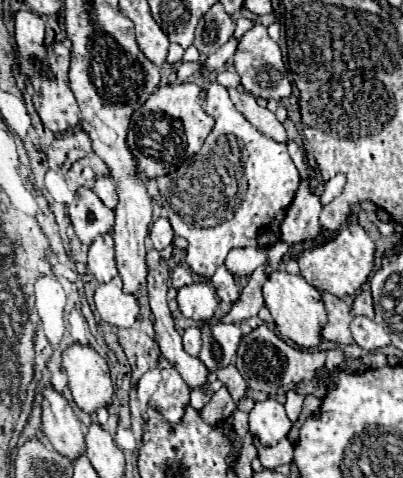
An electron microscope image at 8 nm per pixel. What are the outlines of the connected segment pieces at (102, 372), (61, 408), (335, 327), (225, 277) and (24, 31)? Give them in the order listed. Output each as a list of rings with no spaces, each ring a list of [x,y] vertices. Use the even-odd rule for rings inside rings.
[[[72,344],[64,356],[64,370],[76,406],[86,414],[96,414],[100,408],[112,404],[114,386],[106,360],[90,346]]]
[[[54,388],[44,390],[42,432],[50,440],[54,450],[64,458],[76,460],[80,454],[84,454],[86,442],[82,422],[78,420],[66,398]]]
[[[320,292],[320,296],[322,296],[322,302],[324,302],[326,312],[328,312],[328,322],[322,328],[322,336],[326,340],[336,342],[336,344],[354,342],[352,334],[350,334],[350,328],[348,328],[352,318],[354,318],[350,308],[338,296],[332,296],[328,292]]]
[[[220,266],[214,274],[214,287],[216,294],[222,302],[233,304],[240,296],[240,284],[236,282],[236,276],[226,270],[226,266]]]
[[[30,10],[16,12],[16,44],[20,52],[20,68],[30,78],[34,86],[34,106],[42,118],[42,124],[52,132],[72,130],[80,122],[78,102],[68,84],[68,68],[70,68],[70,48],[64,44],[54,44],[44,50],[44,22]]]

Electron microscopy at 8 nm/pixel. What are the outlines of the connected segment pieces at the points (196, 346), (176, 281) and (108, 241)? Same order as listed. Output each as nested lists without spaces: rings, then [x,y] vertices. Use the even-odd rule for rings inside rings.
[[[200,328],[184,330],[182,340],[184,340],[184,350],[188,354],[198,354],[200,352]]]
[[[178,264],[178,266],[174,268],[174,272],[172,272],[172,278],[170,278],[170,282],[172,282],[172,286],[174,286],[176,290],[178,290],[178,288],[182,288],[182,286],[194,284],[190,268],[188,268],[186,264]]]
[[[110,234],[98,236],[88,252],[88,270],[96,276],[100,284],[110,282],[118,276],[116,260],[114,260],[114,238]]]

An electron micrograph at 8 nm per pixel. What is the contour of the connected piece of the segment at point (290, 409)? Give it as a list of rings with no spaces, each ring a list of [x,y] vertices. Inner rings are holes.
[[[290,390],[288,394],[286,394],[286,404],[284,404],[284,408],[286,408],[286,414],[288,414],[288,418],[292,420],[292,422],[296,422],[298,420],[298,416],[300,416],[300,410],[302,410],[302,402],[304,402],[304,394],[300,394],[298,390]]]

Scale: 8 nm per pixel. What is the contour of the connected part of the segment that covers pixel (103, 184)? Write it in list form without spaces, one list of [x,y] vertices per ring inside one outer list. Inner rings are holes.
[[[100,176],[96,178],[96,186],[94,192],[100,196],[100,200],[104,200],[104,204],[108,204],[108,208],[114,208],[118,204],[118,196],[116,196],[116,188],[110,176]]]

